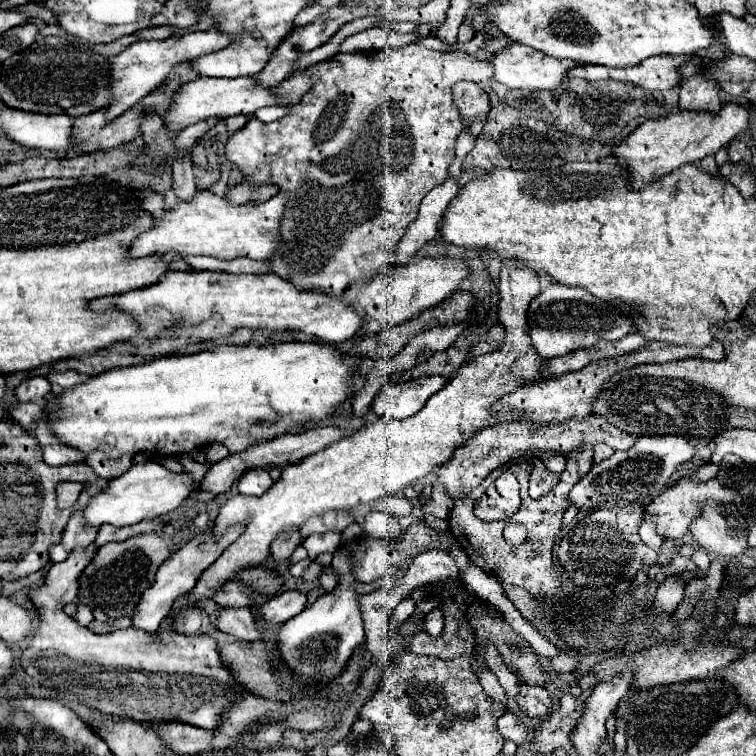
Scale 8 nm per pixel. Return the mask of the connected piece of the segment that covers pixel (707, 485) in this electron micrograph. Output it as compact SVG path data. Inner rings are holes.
M684 478L684 480L676 482L674 486L670 486L664 494L656 496L650 504L644 506L644 520L656 522L656 532L660 534L660 538L684 538L690 532L688 526L692 524L692 520L700 516L700 510L706 500L718 500L722 504L728 504L728 502L734 502L736 496L738 496L736 486L726 486L716 478L712 478L708 482Z

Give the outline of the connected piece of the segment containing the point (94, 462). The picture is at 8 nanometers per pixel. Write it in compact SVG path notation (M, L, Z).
M94 450L94 452L88 452L84 454L84 462L100 476L100 478L116 478L116 476L122 476L130 464L132 464L132 456L130 454L124 454L120 456L120 460L110 460L104 450Z

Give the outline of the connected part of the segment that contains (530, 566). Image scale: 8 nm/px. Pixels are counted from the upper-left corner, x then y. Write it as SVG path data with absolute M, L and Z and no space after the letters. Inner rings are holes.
M580 446L580 448L564 454L566 460L568 460L568 464L566 464L566 470L560 476L560 484L552 492L544 494L540 500L532 500L528 496L528 472L516 472L518 480L520 480L520 486L522 486L522 492L520 492L522 506L508 520L484 522L484 520L476 518L476 514L474 514L474 502L476 502L476 498L482 494L482 490L486 486L486 484L480 484L464 500L462 498L454 500L454 508L452 508L450 518L448 518L448 528L450 528L452 536L464 548L464 552L468 554L468 558L476 566L480 566L488 576L494 576L498 582L520 586L520 588L528 590L532 596L540 596L540 598L558 598L558 596L562 596L562 588L564 588L562 586L562 572L552 562L552 548L554 548L556 536L560 534L560 528L562 528L562 514L570 506L568 492L592 468L592 464L594 464L592 462L592 454L594 454L592 446ZM512 522L522 524L526 528L526 532L528 532L526 540L520 546L508 544L504 540L504 536L502 536L504 526L512 524Z

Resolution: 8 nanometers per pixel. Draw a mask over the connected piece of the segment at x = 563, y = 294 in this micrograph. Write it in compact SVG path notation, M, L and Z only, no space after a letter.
M564 284L548 286L530 302L528 324L532 344L536 352L544 358L556 358L572 350L592 348L596 340L616 342L636 332L632 316L628 312L622 312L622 306L612 306L610 302L598 300L594 294L588 294L588 290L580 286L564 286Z

